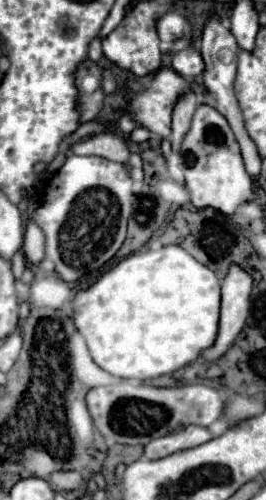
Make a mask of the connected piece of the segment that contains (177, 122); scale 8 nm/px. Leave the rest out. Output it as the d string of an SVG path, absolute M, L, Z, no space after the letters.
M187 91L175 101L175 107L171 113L171 119L173 119L171 121L171 145L173 145L173 151L179 151L181 139L191 125L191 117L193 117L197 105L199 105L199 95L195 91Z

